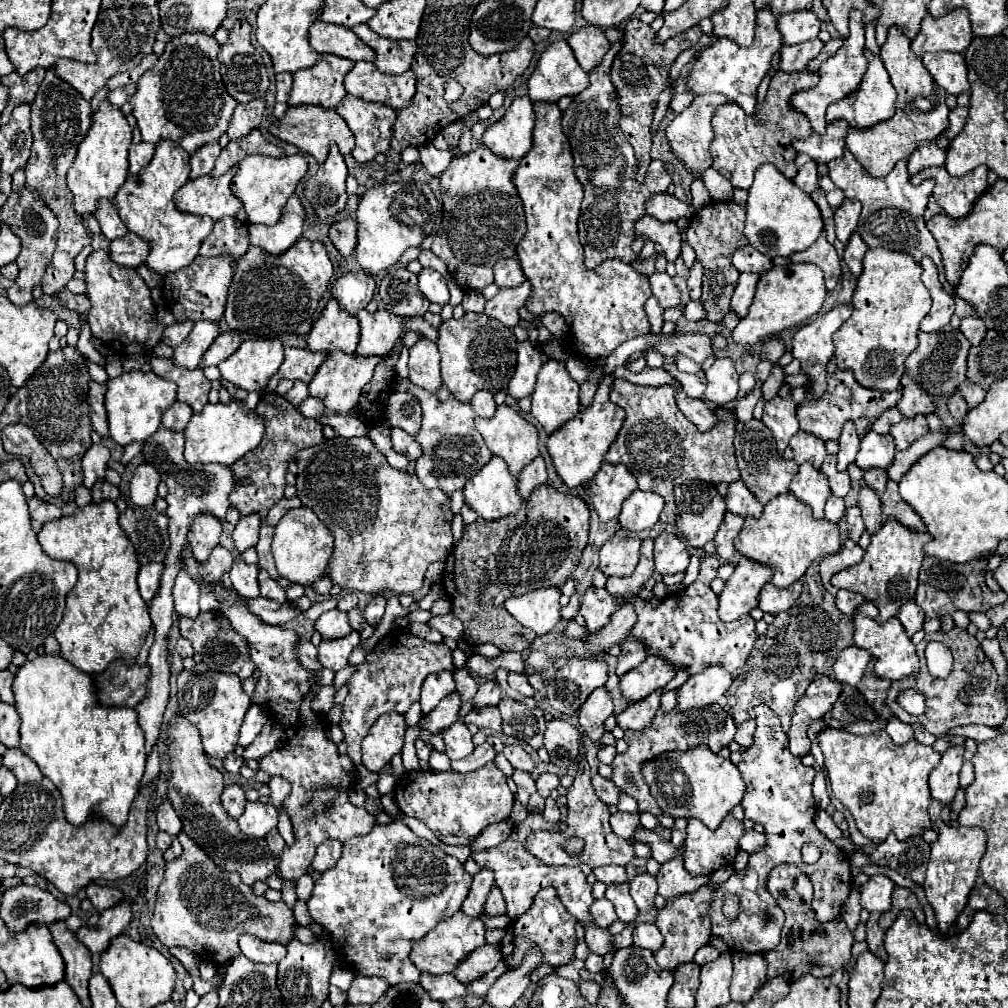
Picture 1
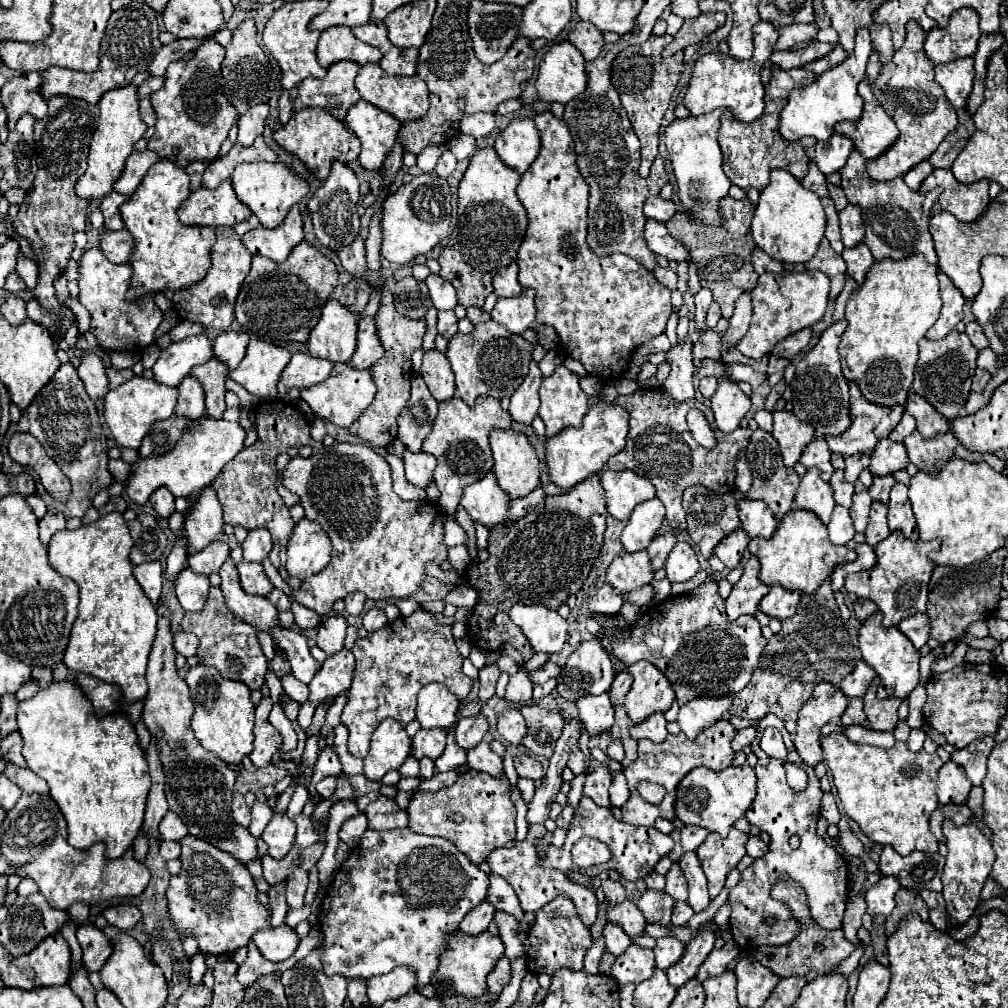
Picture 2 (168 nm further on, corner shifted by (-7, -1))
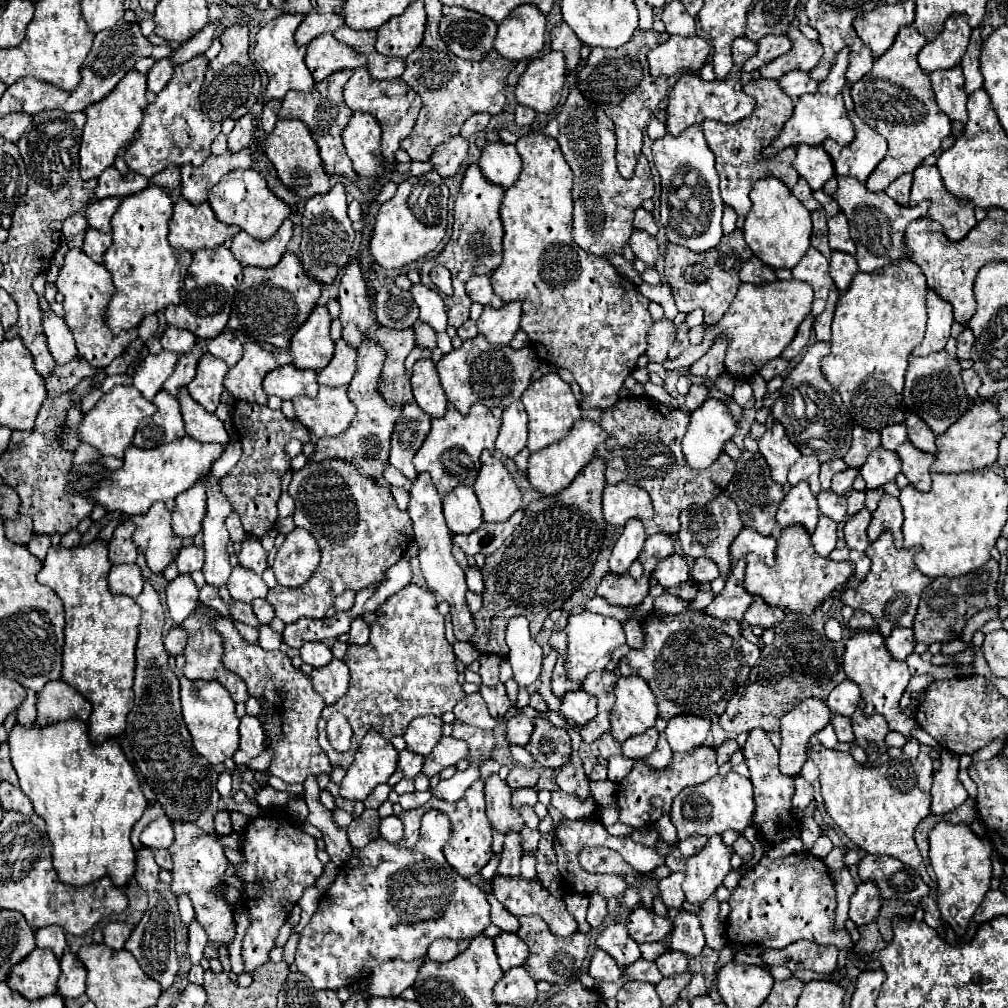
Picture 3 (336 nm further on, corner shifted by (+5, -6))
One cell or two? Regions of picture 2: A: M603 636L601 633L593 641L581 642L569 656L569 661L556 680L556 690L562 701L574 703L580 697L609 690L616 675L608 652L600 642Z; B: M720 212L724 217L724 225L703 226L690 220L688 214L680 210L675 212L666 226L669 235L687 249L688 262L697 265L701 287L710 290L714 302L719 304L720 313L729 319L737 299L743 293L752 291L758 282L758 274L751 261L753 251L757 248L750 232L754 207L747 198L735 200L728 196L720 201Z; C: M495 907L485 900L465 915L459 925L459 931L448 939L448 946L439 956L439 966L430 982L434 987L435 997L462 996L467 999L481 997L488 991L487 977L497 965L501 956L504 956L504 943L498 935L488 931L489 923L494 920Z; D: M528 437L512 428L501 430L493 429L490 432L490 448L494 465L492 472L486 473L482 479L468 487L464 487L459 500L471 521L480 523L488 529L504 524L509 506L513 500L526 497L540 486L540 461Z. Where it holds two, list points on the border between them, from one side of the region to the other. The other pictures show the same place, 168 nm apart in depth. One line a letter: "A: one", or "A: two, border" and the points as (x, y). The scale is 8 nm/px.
A: one
B: one
C: two, border (459, 930), (471, 935), (487, 931)
D: two, border (493, 472), (497, 485), (511, 502)

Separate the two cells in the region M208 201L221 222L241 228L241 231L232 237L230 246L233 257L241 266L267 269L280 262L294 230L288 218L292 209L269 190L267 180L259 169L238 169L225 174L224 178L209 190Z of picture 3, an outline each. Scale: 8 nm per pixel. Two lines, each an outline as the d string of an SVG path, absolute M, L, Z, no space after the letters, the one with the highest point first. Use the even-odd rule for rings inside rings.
M257 168L238 169L225 174L224 178L209 190L208 201L221 222L235 225L258 240L273 236L283 220L292 212L286 202L269 190L267 180Z
M289 218L283 220L273 236L265 240L253 238L245 231L239 231L232 237L231 252L241 266L271 268L280 262L286 252L287 243L291 240L293 224Z

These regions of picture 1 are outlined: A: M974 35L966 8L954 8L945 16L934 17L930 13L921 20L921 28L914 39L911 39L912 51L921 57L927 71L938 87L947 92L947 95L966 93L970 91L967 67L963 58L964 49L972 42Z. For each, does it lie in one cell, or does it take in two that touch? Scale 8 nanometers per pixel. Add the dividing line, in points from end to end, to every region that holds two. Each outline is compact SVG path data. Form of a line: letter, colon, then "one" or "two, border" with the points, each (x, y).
A: two, border (962, 53), (943, 50), (927, 52), (921, 57)

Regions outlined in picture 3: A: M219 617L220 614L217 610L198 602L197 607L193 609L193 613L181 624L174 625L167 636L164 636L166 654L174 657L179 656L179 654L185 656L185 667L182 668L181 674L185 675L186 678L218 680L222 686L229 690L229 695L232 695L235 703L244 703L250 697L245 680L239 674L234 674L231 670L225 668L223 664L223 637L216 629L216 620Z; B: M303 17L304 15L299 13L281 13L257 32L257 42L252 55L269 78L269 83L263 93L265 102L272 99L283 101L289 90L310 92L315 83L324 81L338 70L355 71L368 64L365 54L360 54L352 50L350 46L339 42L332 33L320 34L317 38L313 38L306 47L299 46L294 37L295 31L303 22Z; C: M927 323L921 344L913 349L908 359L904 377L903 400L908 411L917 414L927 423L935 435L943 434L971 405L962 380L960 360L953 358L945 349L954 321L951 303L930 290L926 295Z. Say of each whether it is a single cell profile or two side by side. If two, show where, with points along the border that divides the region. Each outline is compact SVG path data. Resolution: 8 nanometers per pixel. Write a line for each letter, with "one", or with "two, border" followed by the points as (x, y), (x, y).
A: two, border (177, 627), (185, 633), (186, 638), (182, 653)
B: two, border (306, 47), (304, 62), (315, 82)
C: two, border (943, 349), (941, 348), (924, 355), (912, 354)

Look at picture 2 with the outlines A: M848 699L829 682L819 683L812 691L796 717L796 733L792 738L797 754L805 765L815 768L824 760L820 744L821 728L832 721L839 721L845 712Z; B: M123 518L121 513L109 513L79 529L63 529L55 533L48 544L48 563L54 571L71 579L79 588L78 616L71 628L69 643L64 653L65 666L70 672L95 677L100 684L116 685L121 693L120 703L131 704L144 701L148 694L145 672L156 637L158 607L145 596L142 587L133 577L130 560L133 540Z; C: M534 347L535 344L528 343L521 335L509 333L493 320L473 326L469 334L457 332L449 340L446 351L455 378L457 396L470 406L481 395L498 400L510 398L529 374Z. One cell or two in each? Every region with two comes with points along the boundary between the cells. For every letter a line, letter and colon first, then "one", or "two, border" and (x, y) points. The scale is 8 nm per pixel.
A: one
B: one
C: one

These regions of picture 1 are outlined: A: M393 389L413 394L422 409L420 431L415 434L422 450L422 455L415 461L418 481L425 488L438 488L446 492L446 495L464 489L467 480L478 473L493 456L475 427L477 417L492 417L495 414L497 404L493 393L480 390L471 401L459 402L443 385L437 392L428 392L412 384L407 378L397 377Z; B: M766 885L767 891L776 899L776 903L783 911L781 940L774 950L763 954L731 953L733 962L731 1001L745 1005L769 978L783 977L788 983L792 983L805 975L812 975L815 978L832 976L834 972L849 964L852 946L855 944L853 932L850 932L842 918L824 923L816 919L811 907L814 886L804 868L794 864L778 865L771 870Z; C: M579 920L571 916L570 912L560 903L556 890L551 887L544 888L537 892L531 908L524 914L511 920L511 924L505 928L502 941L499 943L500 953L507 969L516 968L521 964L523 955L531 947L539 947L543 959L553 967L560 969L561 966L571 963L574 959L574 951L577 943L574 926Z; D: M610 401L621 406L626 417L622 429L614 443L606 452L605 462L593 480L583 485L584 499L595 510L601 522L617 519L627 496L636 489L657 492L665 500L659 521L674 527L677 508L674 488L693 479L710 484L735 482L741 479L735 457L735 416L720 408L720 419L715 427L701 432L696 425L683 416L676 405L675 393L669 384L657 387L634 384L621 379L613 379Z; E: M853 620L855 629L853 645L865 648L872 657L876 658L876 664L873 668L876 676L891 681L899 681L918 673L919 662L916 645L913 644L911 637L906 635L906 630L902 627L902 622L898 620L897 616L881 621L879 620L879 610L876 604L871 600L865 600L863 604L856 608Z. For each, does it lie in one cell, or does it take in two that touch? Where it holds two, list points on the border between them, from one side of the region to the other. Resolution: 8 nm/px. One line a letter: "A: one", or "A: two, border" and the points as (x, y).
A: one
B: two, border (763, 954), (762, 956), (766, 960), (766, 976), (768, 979)
C: one
D: two, border (605, 461), (623, 463), (634, 476), (639, 488)
E: one

